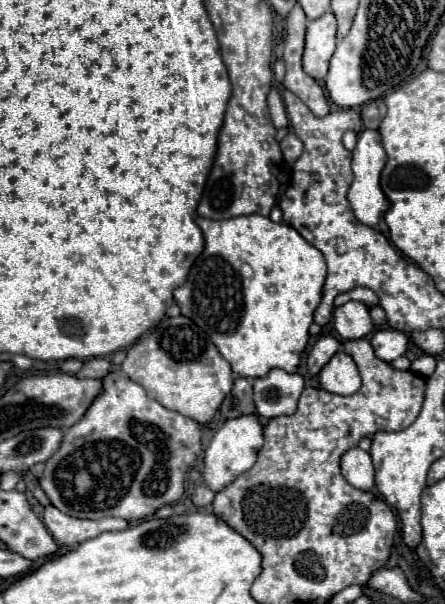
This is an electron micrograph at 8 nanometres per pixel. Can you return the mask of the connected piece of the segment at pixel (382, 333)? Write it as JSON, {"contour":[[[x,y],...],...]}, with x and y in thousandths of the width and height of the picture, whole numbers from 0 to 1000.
{"contour":[[[854,543],[840,550],[840,556],[831,560],[831,570],[840,576],[840,586],[863,596],[876,599],[894,589],[908,589],[912,576],[917,576],[917,560],[881,543]]]}

